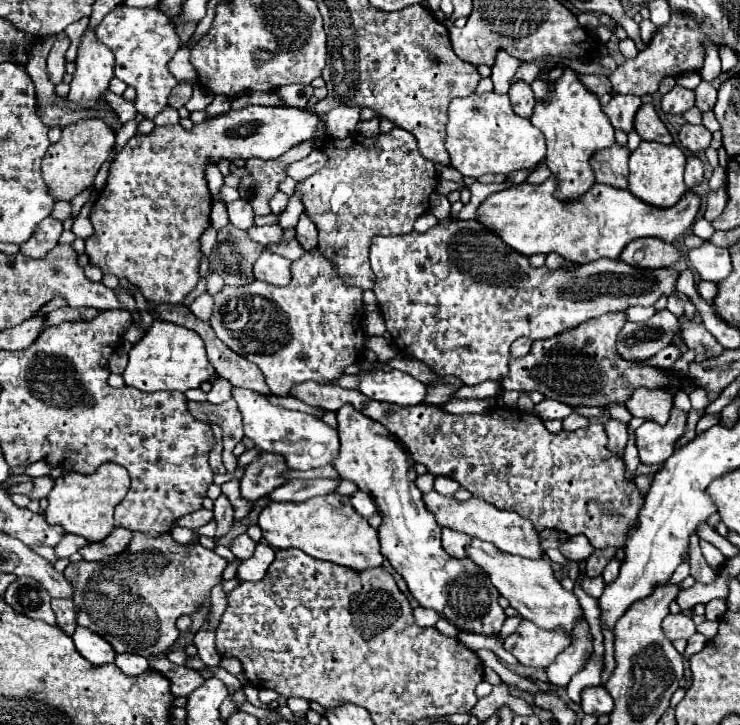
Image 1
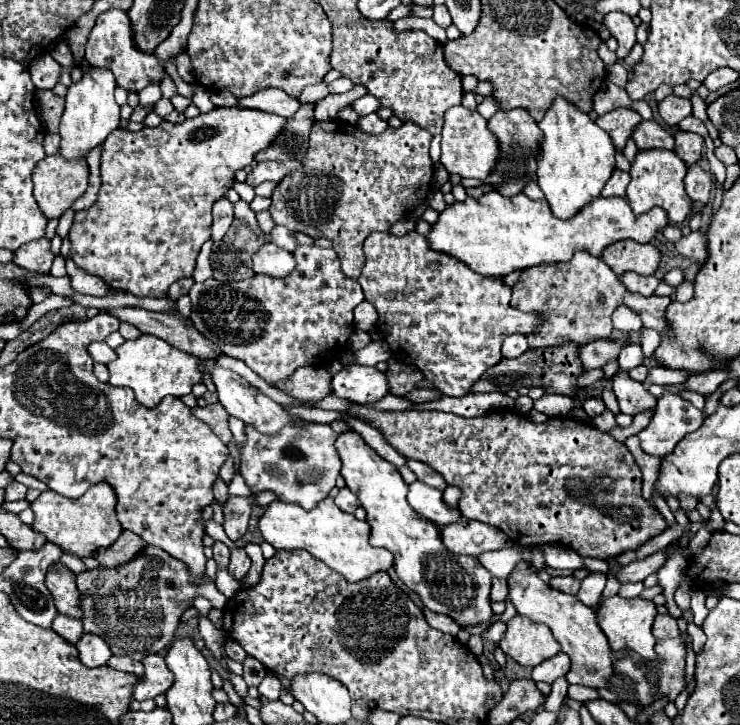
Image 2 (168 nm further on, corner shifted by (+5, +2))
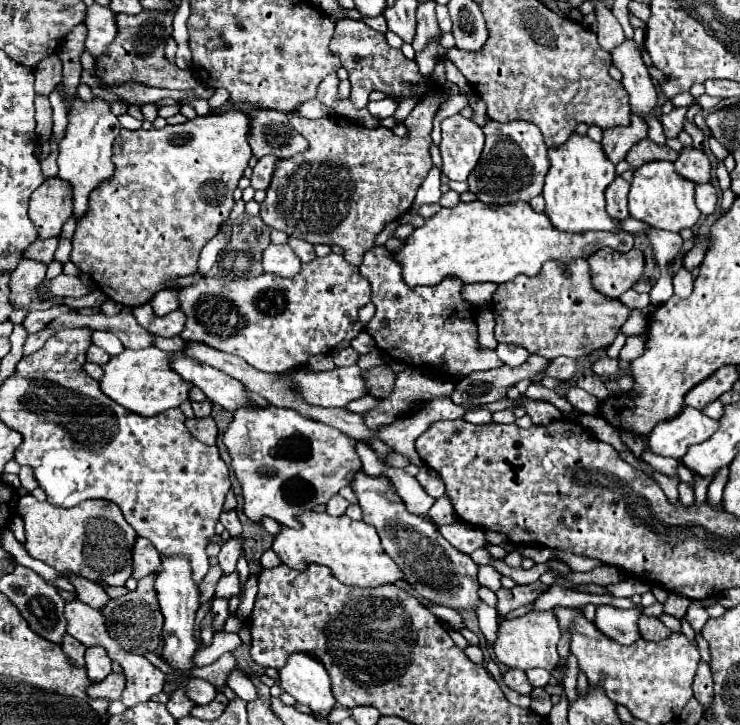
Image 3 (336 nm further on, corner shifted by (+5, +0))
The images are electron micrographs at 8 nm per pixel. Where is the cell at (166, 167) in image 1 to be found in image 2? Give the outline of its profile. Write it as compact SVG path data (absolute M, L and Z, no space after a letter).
M216 107L210 113L198 115L194 119L186 119L184 123L168 123L168 121L162 121L154 129L144 127L142 131L136 131L136 133L134 131L128 131L124 127L114 129L110 133L110 137L102 145L102 155L100 155L102 187L98 191L98 199L96 199L96 203L90 209L78 211L74 215L74 223L72 223L72 229L70 229L70 257L72 257L72 261L80 269L84 269L84 271L88 271L92 275L102 277L112 291L126 291L126 293L132 293L132 295L138 295L138 297L166 297L166 291L168 291L168 287L174 281L178 281L182 277L192 277L192 271L196 267L196 257L200 253L200 247L210 239L212 205L214 205L214 201L218 201L218 197L226 197L226 191L234 183L236 171L240 171L246 165L250 165L252 159L254 159L254 155L260 149L266 149L280 135L280 131L282 131L284 125L286 125L286 119L284 117L274 115L274 113L266 113L266 111L260 111L260 109Z

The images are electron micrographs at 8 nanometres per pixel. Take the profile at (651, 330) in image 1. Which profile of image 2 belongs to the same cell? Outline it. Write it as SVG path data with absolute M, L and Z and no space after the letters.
M616 329L612 333L610 339L600 339L600 341L592 341L584 347L578 349L578 359L582 363L582 369L590 371L590 369L600 369L604 367L610 359L616 359L620 349L624 347L624 337L620 337L620 331Z

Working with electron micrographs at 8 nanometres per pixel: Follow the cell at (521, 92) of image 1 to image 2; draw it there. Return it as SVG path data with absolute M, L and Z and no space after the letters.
M512 109L512 111L498 111L490 121L488 129L498 137L498 161L494 171L482 181L484 185L492 185L498 193L504 193L506 197L518 195L530 181L536 181L536 161L540 153L542 143L542 131L536 125L536 121L526 113L526 109Z

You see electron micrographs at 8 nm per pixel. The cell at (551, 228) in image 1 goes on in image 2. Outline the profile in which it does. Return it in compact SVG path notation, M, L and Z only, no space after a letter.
M488 191L480 199L466 197L466 201L448 205L426 239L434 251L464 261L480 275L504 277L534 265L570 261L576 251L588 251L600 257L608 245L624 239L648 243L666 225L668 217L664 209L650 209L644 215L634 215L624 197L598 197L576 217L562 221L552 215L544 199L532 201L524 193L502 197L498 191Z

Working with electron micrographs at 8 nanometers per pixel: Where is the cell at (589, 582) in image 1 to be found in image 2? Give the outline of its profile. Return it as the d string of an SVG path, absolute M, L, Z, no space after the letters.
M552 577L548 581L548 585L552 589L558 589L562 593L570 593L570 595L576 595L578 589L580 589L580 581L574 579L574 577Z

